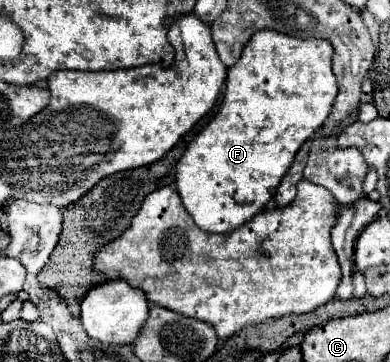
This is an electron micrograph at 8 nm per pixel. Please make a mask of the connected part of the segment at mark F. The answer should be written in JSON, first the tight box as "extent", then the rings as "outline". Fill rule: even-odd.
{"extent":[176,29,338,233],"outline":[[[260,29],[258,33],[254,33],[254,37],[248,41],[248,45],[242,49],[240,59],[236,61],[234,67],[228,69],[228,79],[226,79],[226,91],[224,91],[224,99],[220,105],[220,111],[216,113],[216,117],[194,137],[194,141],[188,145],[188,149],[184,151],[182,159],[176,165],[176,189],[178,195],[186,207],[186,211],[192,215],[194,223],[208,233],[232,233],[236,229],[240,229],[244,223],[248,223],[250,219],[254,219],[254,215],[258,215],[260,211],[266,209],[266,203],[274,197],[276,187],[280,183],[280,179],[284,177],[284,173],[290,169],[294,155],[298,153],[298,149],[302,147],[302,143],[306,139],[310,139],[322,125],[322,121],[326,121],[326,117],[330,115],[330,103],[334,101],[338,93],[338,85],[336,79],[332,79],[332,45],[324,39],[298,39],[298,37],[290,37],[284,35],[280,31],[274,29]]]}

